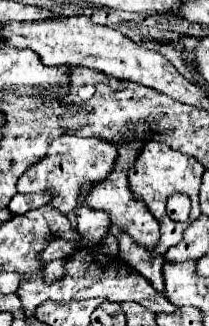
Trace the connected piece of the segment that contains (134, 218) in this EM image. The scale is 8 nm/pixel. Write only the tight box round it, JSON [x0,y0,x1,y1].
[86,142,160,256]

